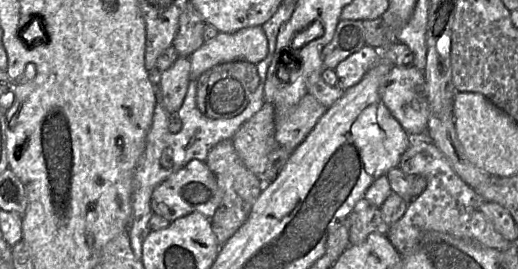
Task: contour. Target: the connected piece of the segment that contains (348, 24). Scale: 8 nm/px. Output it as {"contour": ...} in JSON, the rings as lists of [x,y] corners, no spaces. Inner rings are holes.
{"contour":[[[340,20],[331,41],[322,49],[322,64],[326,69],[336,66],[365,45],[363,21]]]}

